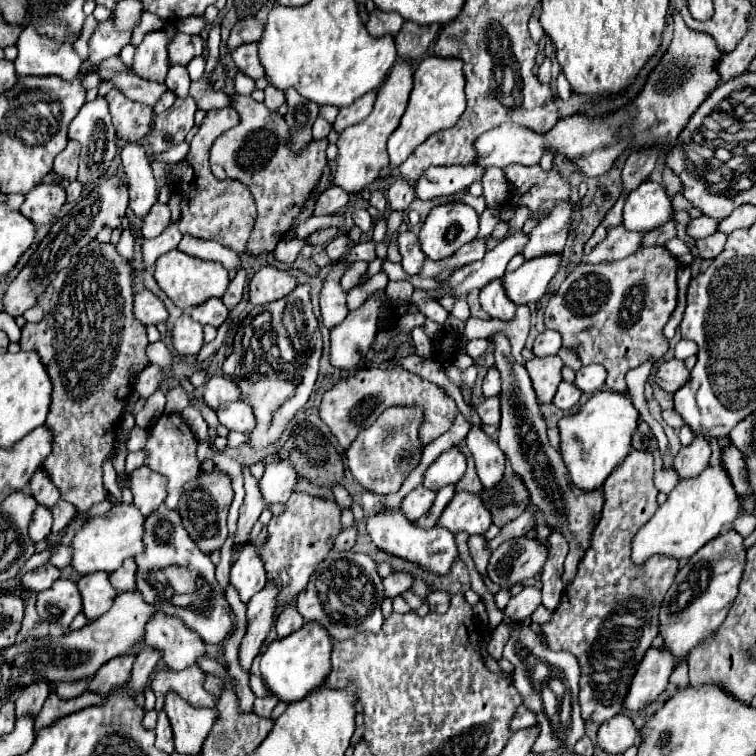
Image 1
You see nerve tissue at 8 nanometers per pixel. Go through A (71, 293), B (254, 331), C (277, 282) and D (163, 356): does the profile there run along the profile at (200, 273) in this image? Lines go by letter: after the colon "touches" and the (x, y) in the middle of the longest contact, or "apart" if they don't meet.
A: apart
B: apart
C: apart
D: apart

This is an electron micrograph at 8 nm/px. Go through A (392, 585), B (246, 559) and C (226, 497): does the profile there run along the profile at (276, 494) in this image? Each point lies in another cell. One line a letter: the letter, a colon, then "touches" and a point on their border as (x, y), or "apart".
A: apart
B: apart
C: apart

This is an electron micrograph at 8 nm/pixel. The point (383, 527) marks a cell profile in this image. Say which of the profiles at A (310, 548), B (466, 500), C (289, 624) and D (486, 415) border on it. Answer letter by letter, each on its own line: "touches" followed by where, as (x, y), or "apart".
A: apart
B: touches (446, 528)
C: apart
D: apart

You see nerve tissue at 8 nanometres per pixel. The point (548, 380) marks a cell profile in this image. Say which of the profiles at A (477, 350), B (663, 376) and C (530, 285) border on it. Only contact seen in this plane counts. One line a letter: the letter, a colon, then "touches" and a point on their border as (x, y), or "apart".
A: apart
B: apart
C: apart

